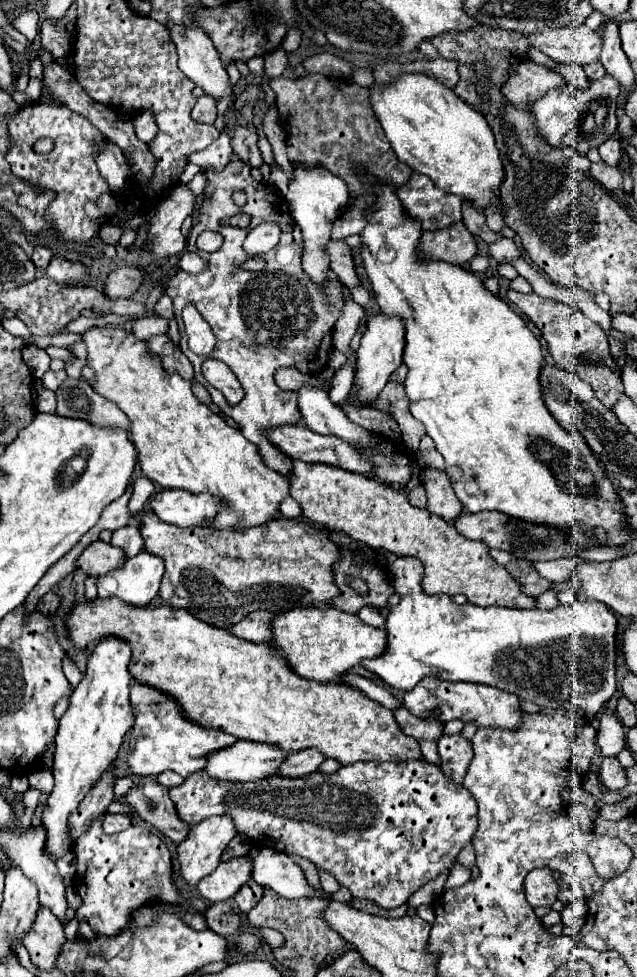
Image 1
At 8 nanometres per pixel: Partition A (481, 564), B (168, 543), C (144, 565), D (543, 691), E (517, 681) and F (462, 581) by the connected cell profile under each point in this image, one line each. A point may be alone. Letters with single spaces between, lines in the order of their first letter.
A F
B
C
D E

